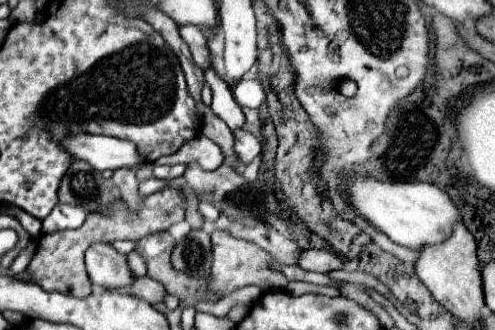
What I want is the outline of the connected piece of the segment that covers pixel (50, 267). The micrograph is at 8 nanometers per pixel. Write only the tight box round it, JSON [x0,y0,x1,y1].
[27,189,185,297]

